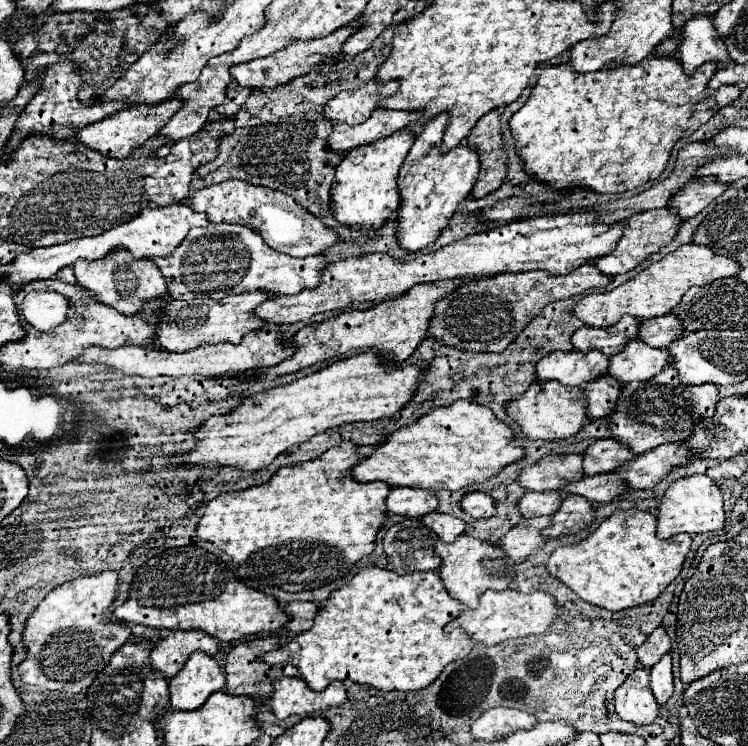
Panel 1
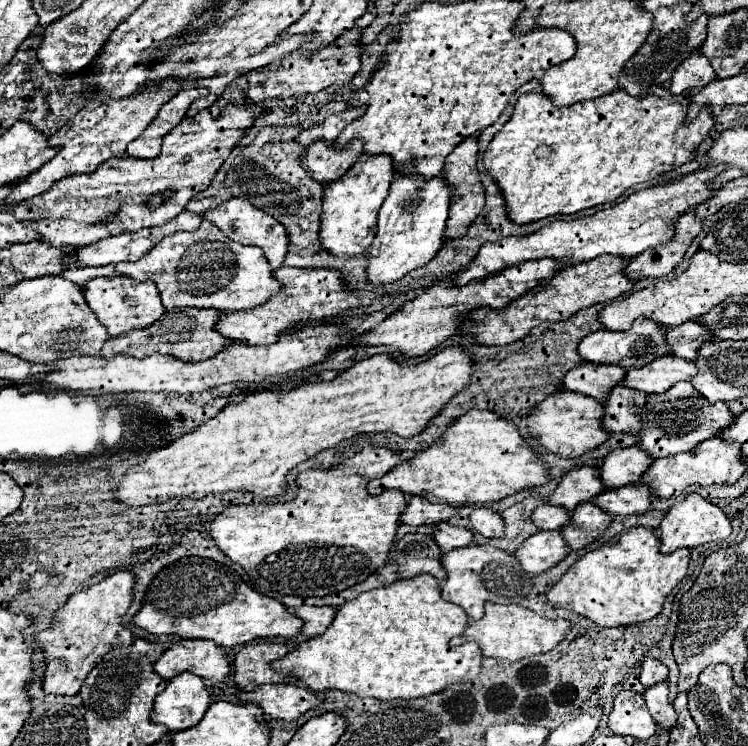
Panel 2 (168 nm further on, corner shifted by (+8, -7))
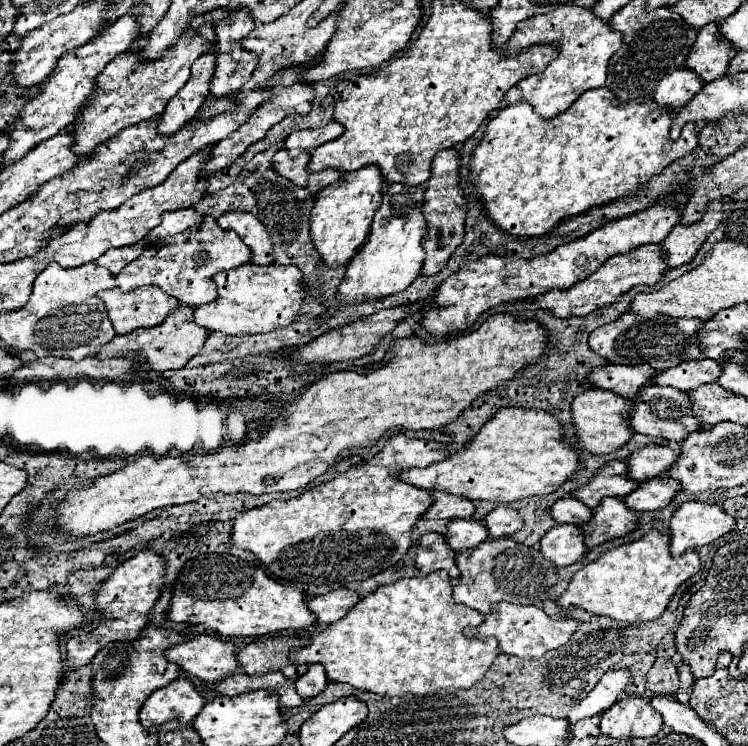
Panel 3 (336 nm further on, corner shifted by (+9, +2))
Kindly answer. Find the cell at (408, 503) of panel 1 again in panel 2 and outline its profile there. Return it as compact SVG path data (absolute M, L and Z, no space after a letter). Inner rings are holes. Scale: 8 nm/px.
M411 496L405 512L401 514L403 524L421 526L421 524L439 524L449 520L455 514L455 506L451 504L431 504L423 496Z

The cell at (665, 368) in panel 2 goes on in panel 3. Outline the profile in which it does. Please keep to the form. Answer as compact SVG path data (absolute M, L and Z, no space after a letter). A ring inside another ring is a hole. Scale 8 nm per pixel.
M700 359L690 363L680 363L680 367L672 367L658 375L656 385L668 385L680 391L694 391L700 385L714 383L722 373L722 365L712 359Z

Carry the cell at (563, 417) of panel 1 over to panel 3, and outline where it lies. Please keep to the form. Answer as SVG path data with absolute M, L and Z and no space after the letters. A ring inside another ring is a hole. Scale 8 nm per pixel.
M588 389L578 395L572 403L572 417L578 435L578 447L582 451L590 451L594 455L608 455L624 447L632 439L630 413L634 411L634 403L604 389Z

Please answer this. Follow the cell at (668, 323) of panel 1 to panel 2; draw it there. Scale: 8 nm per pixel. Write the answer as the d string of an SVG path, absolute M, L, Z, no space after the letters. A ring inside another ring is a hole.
M689 320L685 324L667 328L665 340L669 344L669 354L675 354L685 360L693 360L697 348L709 340L709 330L699 322Z

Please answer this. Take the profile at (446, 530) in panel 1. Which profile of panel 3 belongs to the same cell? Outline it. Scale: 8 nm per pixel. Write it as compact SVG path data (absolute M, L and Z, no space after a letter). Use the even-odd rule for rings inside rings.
M456 519L448 523L448 533L446 533L448 545L456 551L460 549L474 549L482 541L488 539L486 525L476 519Z

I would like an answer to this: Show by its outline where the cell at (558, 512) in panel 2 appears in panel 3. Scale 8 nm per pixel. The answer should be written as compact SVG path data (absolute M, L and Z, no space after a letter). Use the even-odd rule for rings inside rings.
M566 497L560 499L554 507L552 507L552 517L556 523L574 523L574 525L584 525L592 519L592 509L588 509L582 501L574 499L574 497Z

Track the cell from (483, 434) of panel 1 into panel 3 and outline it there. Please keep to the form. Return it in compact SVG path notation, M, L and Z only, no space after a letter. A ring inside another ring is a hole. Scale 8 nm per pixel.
M504 409L462 451L424 469L406 469L400 479L420 489L464 495L472 501L512 503L532 495L554 493L580 467L582 461L572 445L564 441L564 427L554 415L540 409Z

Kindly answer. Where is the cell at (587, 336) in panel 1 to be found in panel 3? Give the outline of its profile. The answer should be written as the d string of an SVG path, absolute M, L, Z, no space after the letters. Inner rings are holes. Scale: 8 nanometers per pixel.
M624 313L614 323L602 325L596 331L592 331L588 345L604 359L610 359L610 363L618 363L618 365L646 363L656 371L664 371L680 365L682 361L704 359L700 351L700 341L696 337L700 325L704 325L704 321L700 319L674 319L666 315L656 319L644 319L634 313Z

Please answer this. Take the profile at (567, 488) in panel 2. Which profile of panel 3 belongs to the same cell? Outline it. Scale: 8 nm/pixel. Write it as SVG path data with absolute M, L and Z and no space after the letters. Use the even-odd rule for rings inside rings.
M624 461L606 463L600 473L584 487L572 493L572 497L586 503L590 509L596 509L604 497L626 497L638 487L634 479L628 477L628 467Z

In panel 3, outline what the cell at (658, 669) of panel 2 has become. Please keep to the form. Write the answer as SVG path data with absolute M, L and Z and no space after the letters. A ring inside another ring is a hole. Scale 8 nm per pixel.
M664 657L656 659L652 669L648 671L646 689L656 695L674 695L678 687L680 687L680 679L676 665Z

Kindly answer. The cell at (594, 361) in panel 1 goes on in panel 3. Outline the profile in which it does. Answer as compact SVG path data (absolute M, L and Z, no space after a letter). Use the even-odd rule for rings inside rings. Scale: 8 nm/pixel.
M604 365L592 371L590 383L600 389L614 391L626 399L636 399L646 385L652 385L652 379L658 375L656 369L648 365Z

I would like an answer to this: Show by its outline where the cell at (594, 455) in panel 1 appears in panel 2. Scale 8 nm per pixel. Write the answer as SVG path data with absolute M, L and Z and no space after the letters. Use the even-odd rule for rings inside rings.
M629 446L609 452L599 466L599 474L605 488L619 488L637 482L645 468L649 468L649 456L641 448Z

